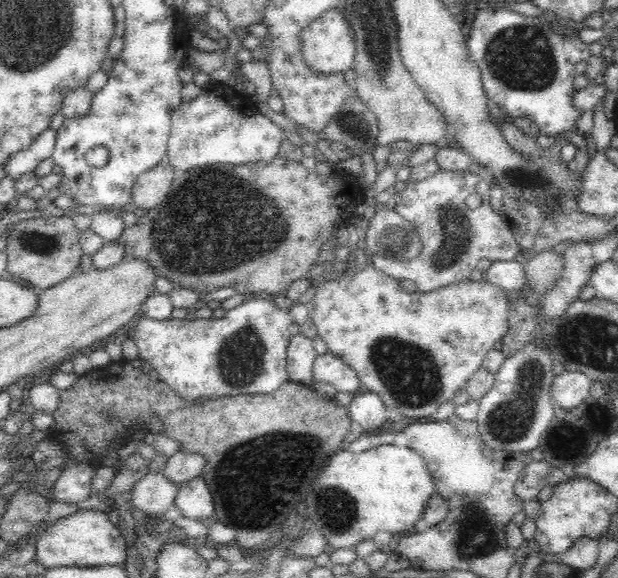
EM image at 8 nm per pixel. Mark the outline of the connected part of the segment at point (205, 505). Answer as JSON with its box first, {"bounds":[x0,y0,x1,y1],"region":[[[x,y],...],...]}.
{"bounds":[174,475,214,520],"region":[[[199,475],[179,486],[174,505],[186,519],[202,520],[202,518],[208,518],[214,514],[212,496],[204,482],[204,478]]]}

